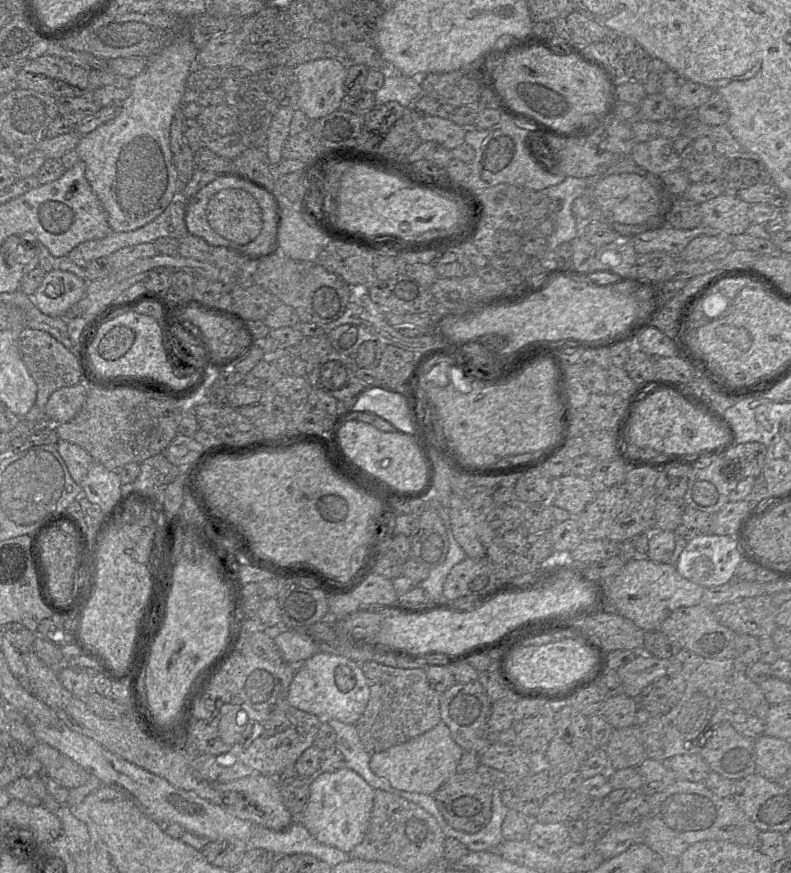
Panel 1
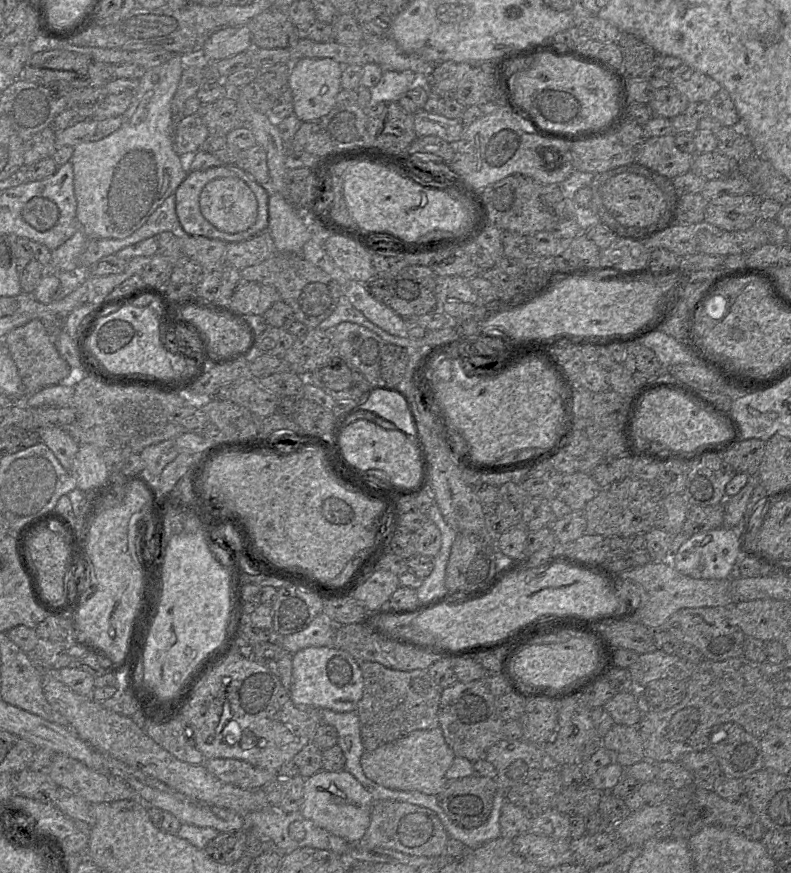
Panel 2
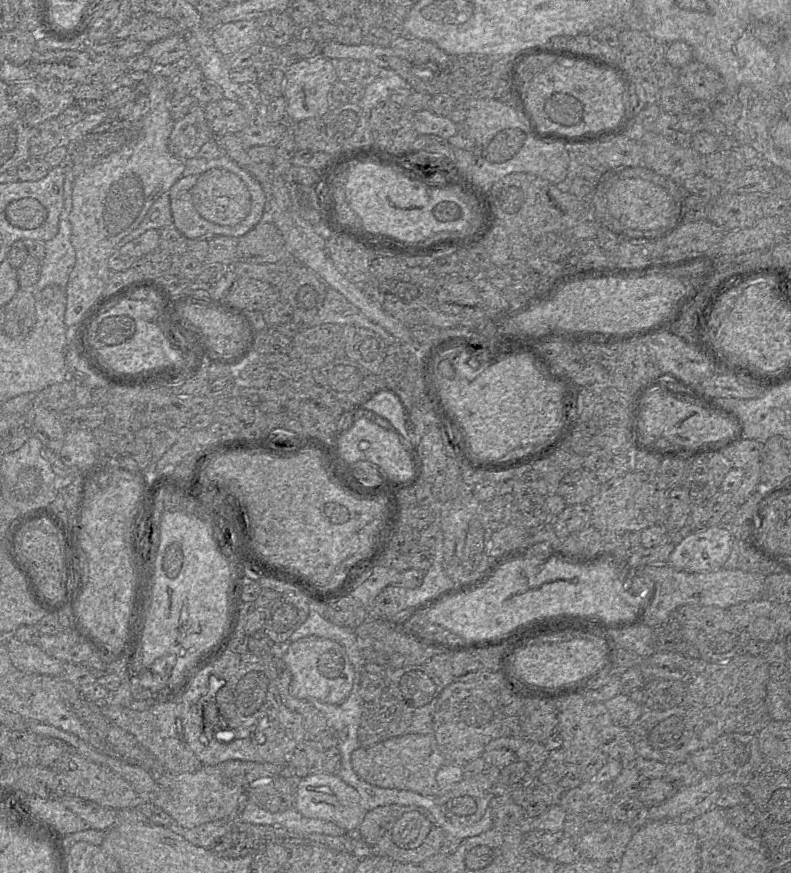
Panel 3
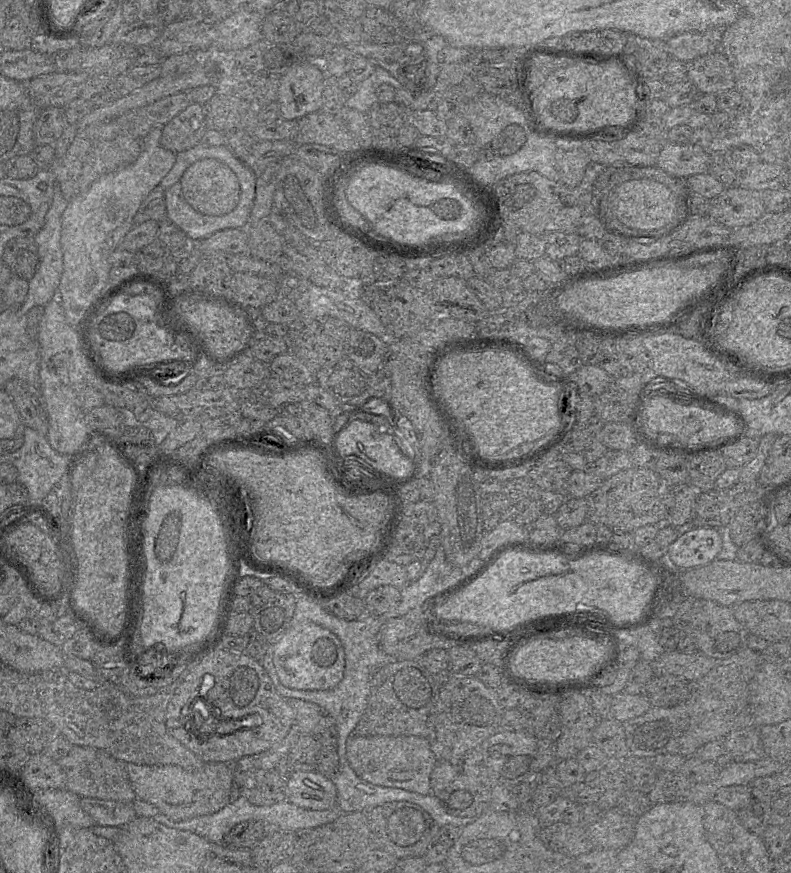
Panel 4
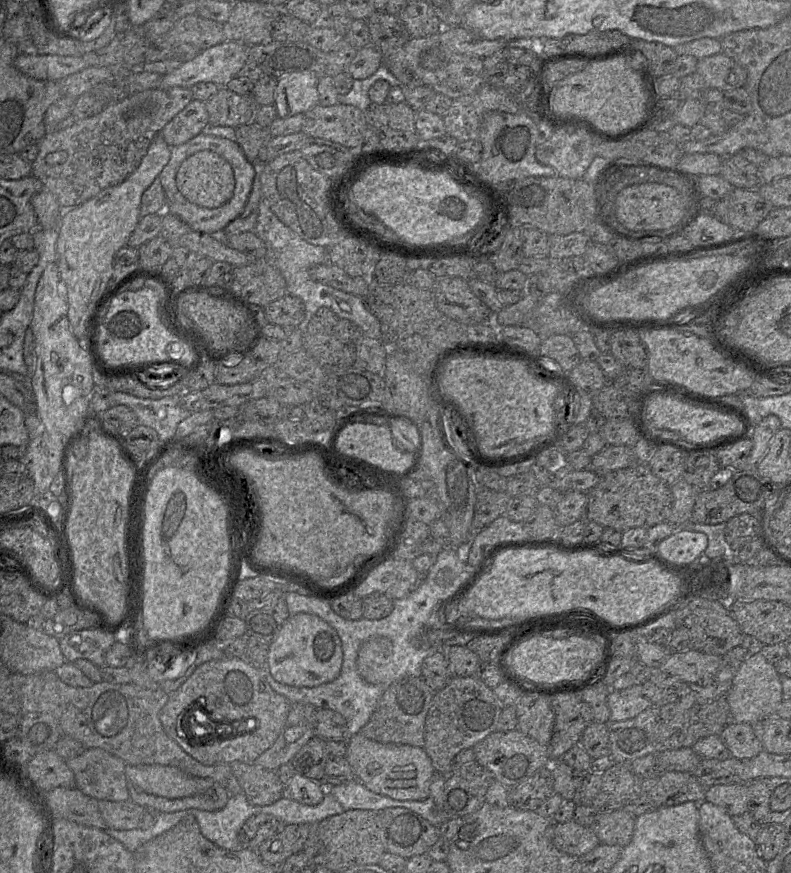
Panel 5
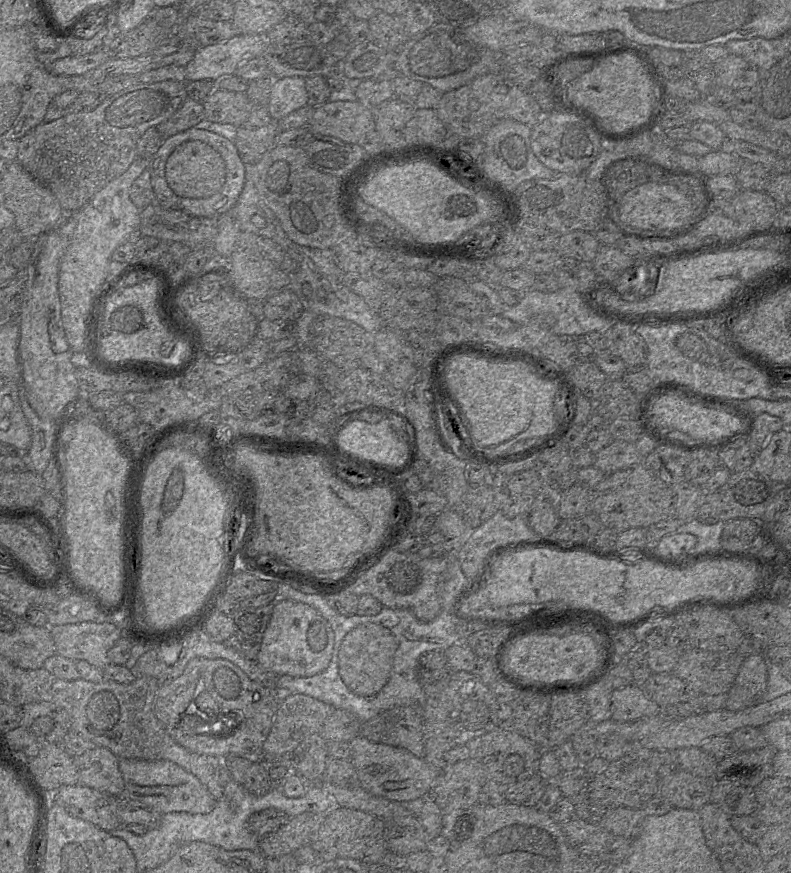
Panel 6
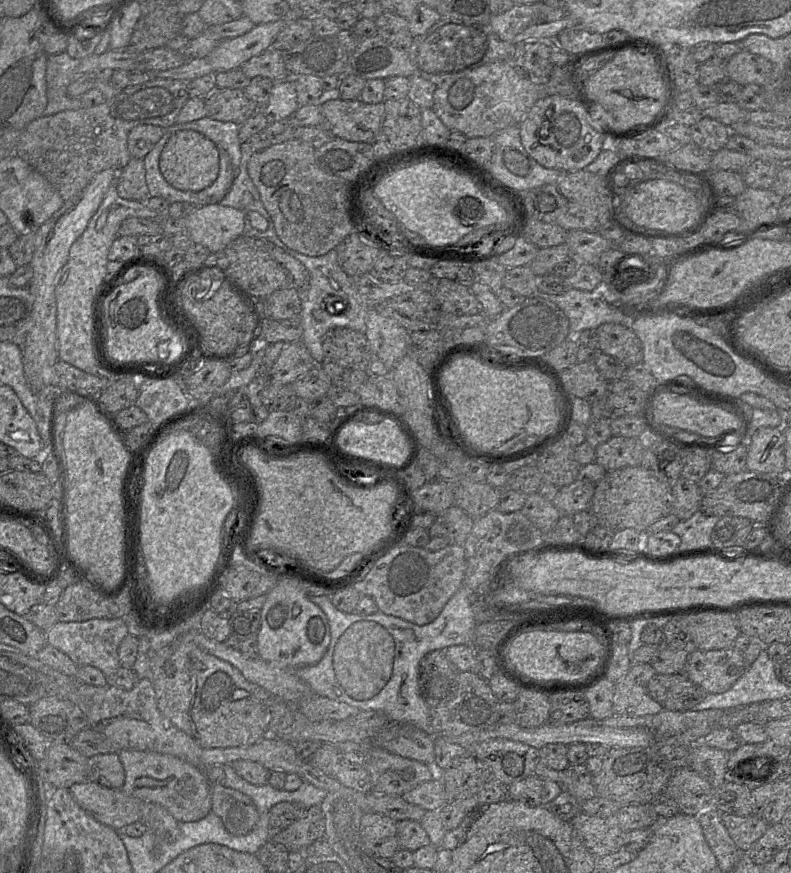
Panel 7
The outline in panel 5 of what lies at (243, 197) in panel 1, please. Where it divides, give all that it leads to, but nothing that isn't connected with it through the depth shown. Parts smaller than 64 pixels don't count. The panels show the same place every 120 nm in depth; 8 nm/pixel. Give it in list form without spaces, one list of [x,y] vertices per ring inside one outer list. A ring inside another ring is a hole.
[[[202,150],[181,163],[176,173],[176,186],[189,202],[205,208],[218,208],[231,199],[235,179],[230,164],[222,156],[213,151]]]

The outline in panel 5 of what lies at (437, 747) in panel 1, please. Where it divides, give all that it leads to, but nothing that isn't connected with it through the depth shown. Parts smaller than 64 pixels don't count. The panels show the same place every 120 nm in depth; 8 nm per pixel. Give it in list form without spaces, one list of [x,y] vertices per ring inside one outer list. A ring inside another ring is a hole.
[[[360,733],[347,739],[346,758],[355,778],[369,790],[396,800],[425,800],[430,797],[435,769],[423,747],[380,743]]]

